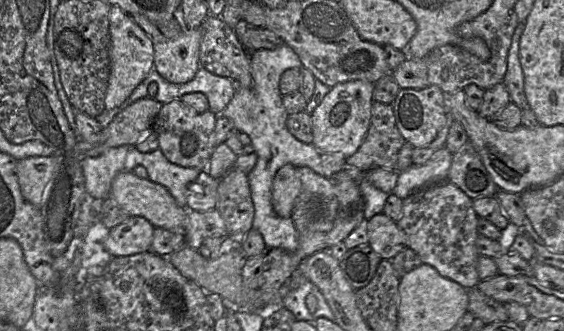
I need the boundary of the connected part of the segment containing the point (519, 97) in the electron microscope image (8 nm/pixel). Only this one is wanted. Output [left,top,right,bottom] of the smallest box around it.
[503,23,529,109]

